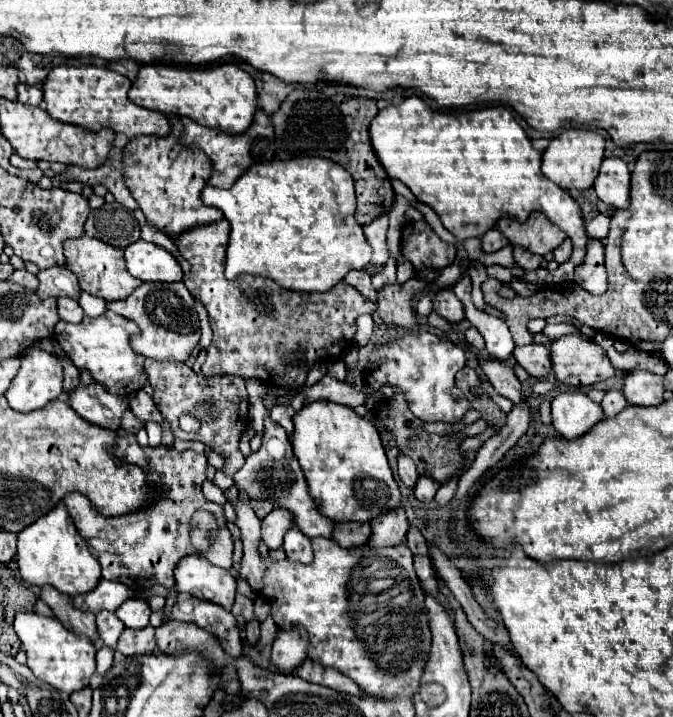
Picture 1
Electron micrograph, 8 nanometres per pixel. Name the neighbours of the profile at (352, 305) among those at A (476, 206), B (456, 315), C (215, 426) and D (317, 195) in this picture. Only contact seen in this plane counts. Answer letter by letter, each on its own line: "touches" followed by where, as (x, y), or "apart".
A: apart
B: apart
C: touches (222, 374)
D: touches (265, 276)

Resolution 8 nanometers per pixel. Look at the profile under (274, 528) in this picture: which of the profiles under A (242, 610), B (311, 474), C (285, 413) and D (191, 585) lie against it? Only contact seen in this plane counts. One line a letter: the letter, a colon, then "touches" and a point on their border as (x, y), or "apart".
A: apart
B: apart
C: apart
D: apart

